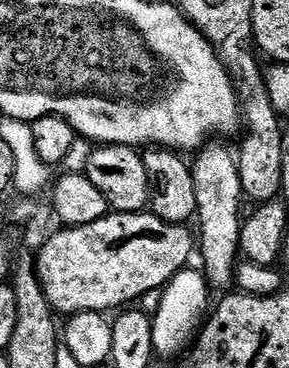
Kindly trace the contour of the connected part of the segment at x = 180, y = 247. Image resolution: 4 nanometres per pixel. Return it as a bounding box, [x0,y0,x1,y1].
[36,212,196,316]

